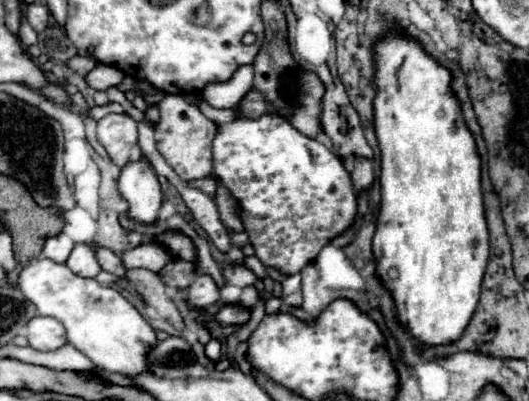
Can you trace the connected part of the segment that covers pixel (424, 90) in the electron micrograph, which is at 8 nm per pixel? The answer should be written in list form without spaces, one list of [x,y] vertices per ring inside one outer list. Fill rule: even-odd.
[[[389,33],[389,37],[385,37],[385,41],[377,41],[373,51],[377,57],[377,69],[375,69],[377,97],[373,101],[375,133],[377,133],[377,141],[379,141],[379,149],[381,149],[381,211],[379,211],[379,219],[377,219],[377,231],[373,237],[375,273],[377,273],[377,279],[383,283],[383,287],[389,291],[389,295],[393,299],[395,321],[407,323],[407,335],[417,345],[415,351],[423,353],[429,347],[447,345],[447,343],[457,341],[463,335],[465,327],[469,325],[469,321],[475,313],[477,301],[479,301],[481,281],[483,281],[483,273],[485,273],[485,265],[487,265],[487,257],[489,257],[489,235],[485,233],[487,225],[485,225],[485,209],[483,209],[481,181],[479,181],[481,179],[481,161],[477,155],[475,139],[469,133],[469,129],[465,129],[465,121],[461,117],[461,107],[457,105],[457,97],[453,97],[453,91],[449,85],[451,73],[443,65],[439,65],[431,55],[427,55],[417,41],[405,41],[405,37],[401,37],[401,33]],[[391,267],[399,269],[397,279],[387,279],[387,271]]]

